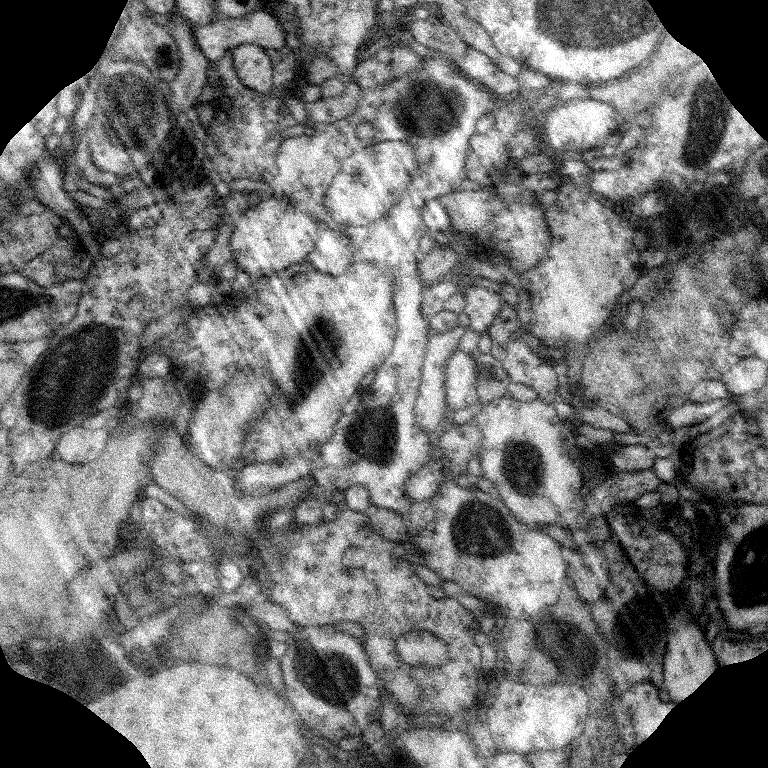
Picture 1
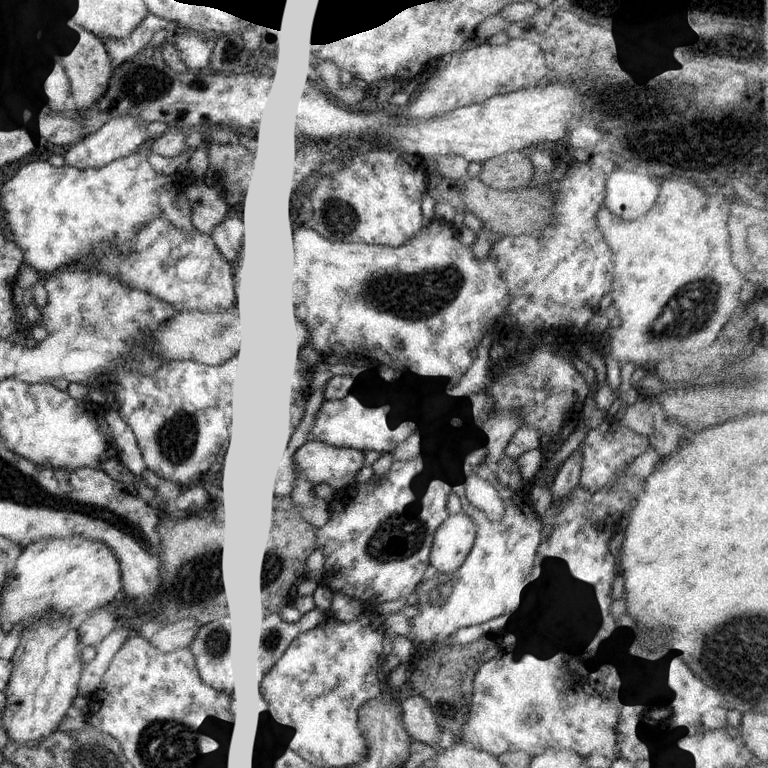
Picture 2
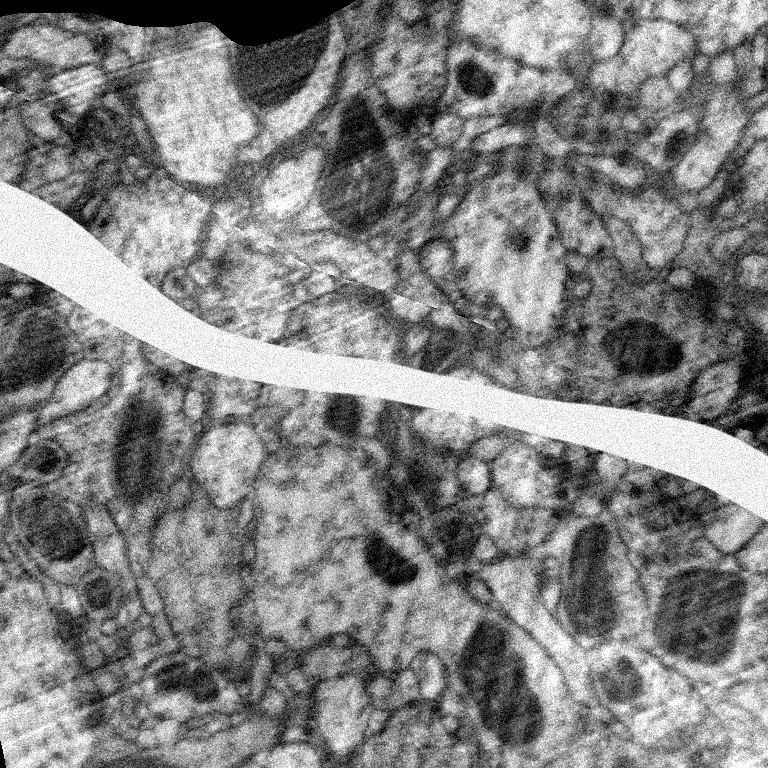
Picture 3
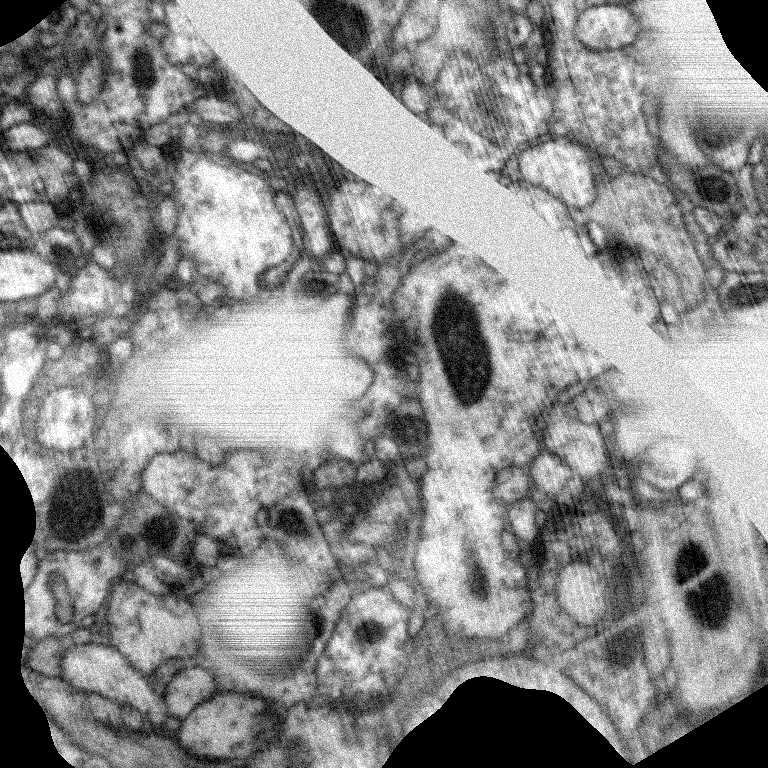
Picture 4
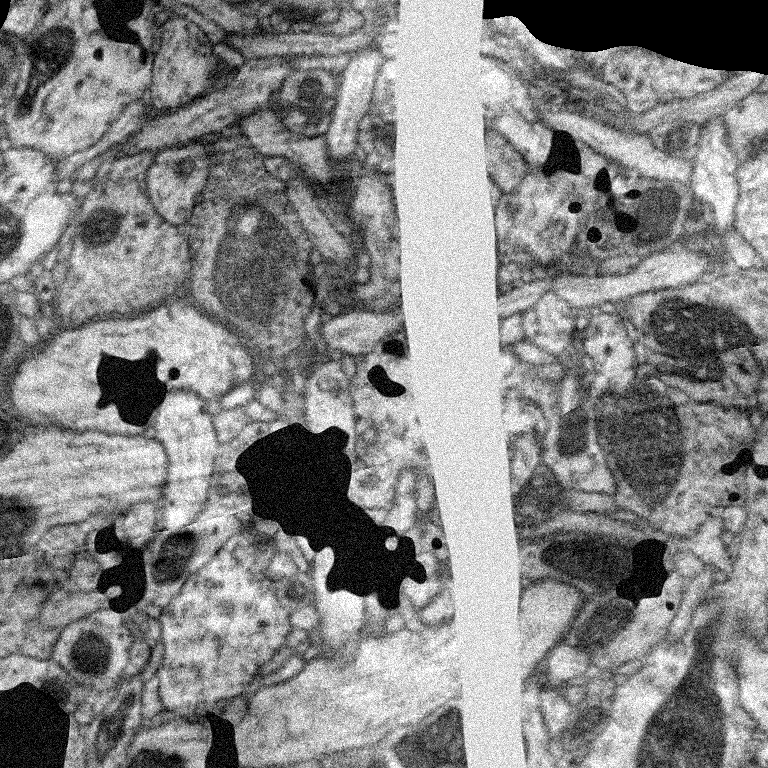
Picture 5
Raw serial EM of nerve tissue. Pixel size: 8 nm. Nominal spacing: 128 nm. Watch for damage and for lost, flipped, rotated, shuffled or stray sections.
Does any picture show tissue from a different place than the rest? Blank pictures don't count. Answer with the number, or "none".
5

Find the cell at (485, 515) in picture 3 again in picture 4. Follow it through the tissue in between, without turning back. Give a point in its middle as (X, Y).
(344, 441)

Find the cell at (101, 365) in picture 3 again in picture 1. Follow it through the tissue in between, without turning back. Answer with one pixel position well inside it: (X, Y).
(253, 63)

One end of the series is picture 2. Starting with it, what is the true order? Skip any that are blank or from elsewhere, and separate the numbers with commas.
2, 1, 4, 3

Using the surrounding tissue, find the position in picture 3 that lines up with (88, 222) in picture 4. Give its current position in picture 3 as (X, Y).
(625, 143)

